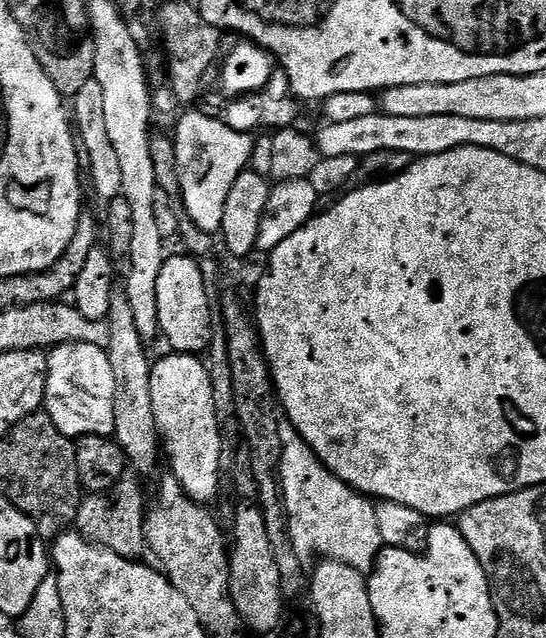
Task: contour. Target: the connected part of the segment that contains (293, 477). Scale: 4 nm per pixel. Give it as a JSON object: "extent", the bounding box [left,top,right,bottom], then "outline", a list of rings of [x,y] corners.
{"extent":[278,422,384,572],"outline":[[[282,422],[280,444],[282,460],[278,475],[282,498],[286,501],[286,526],[290,529],[293,553],[299,559],[319,554],[317,557],[322,560],[343,562],[363,572],[373,571],[384,549],[375,503],[347,482],[341,482],[314,455],[312,447],[298,435],[291,422]]]}

